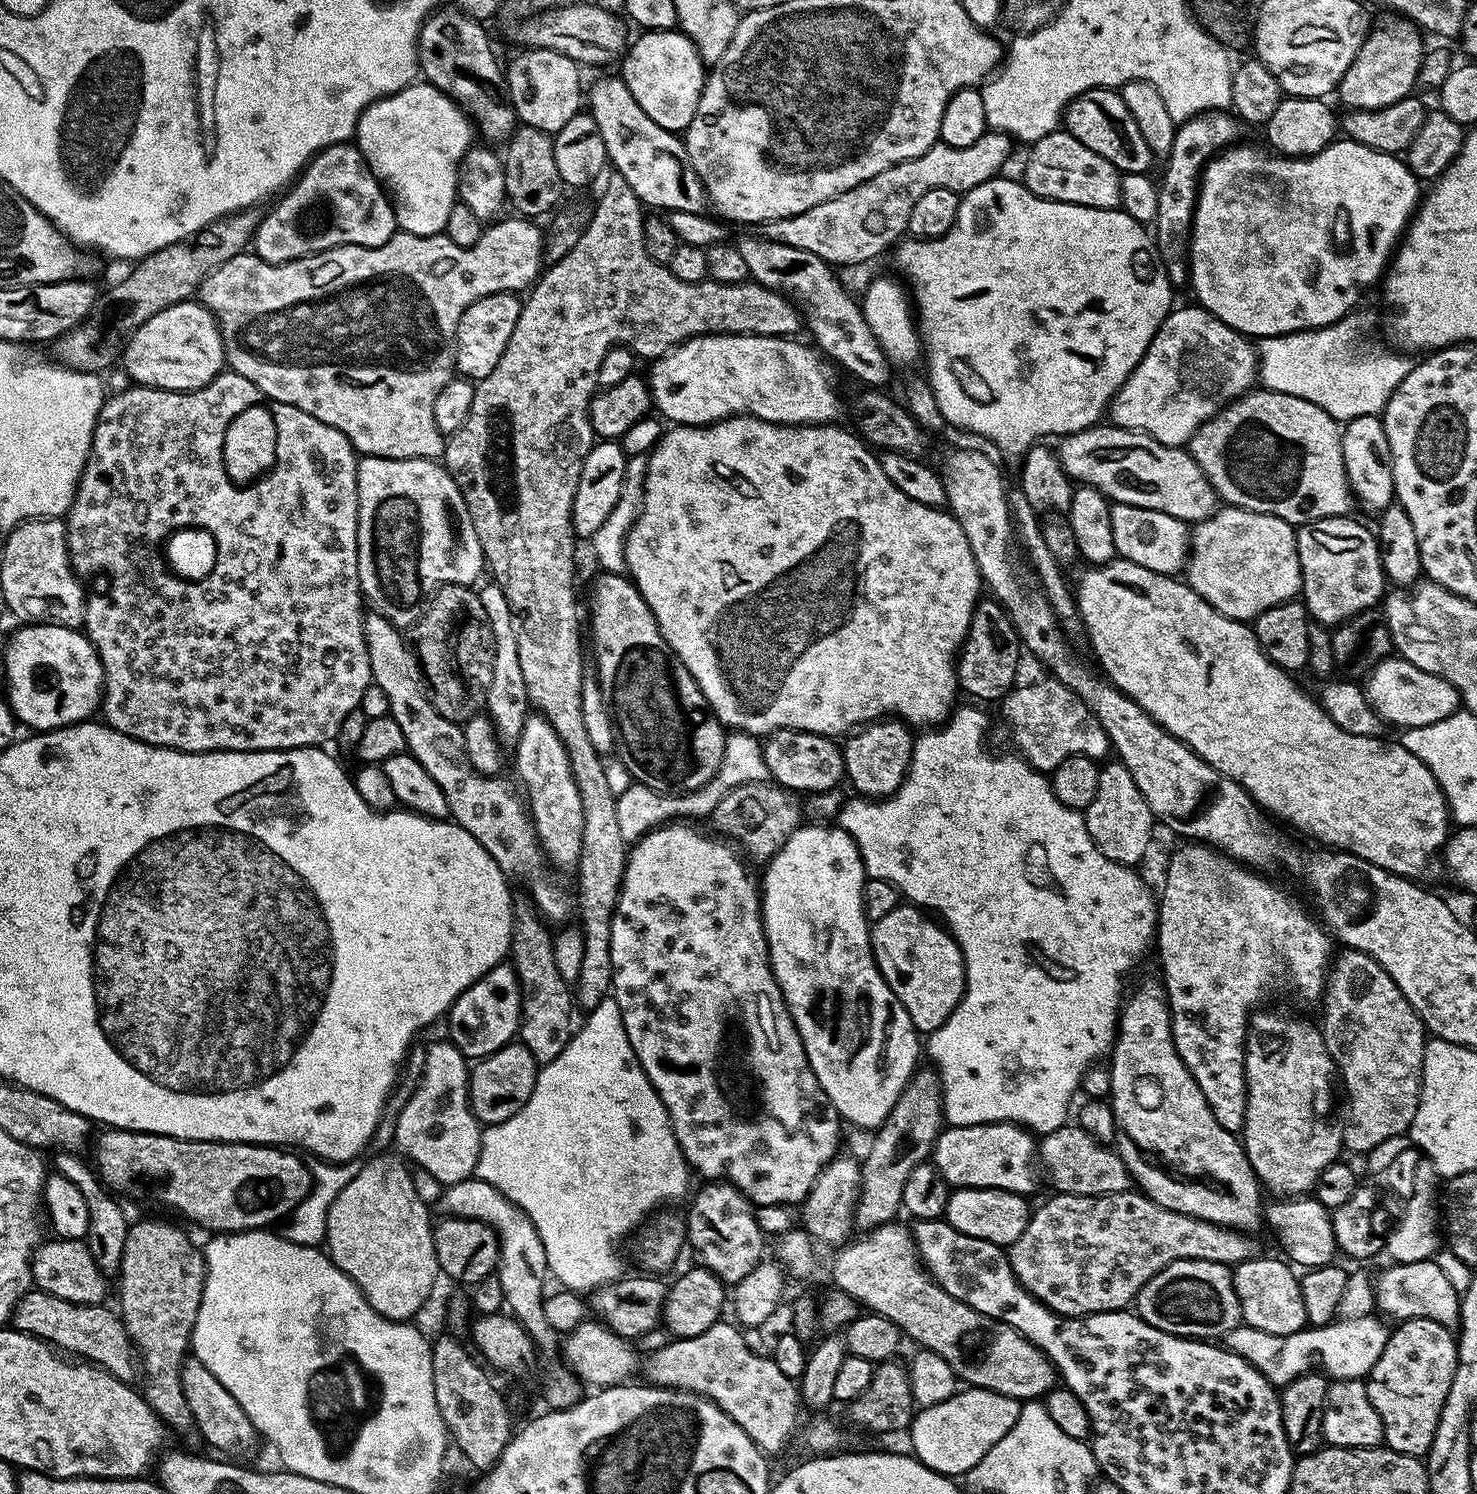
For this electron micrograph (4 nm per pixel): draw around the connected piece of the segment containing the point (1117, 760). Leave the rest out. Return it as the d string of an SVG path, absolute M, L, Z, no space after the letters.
M1109 750L1095 761L1096 789L1094 802L1090 802L1086 813L1090 834L1100 843L1100 847L1110 856L1125 862L1140 862L1152 848L1158 821L1153 808L1139 788L1132 770L1121 755Z

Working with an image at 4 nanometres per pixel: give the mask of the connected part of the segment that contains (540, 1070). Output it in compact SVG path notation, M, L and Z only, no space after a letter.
M524 1038L509 1041L492 1056L480 1060L475 1068L470 1080L470 1092L474 1097L475 1111L489 1124L505 1124L514 1122L514 1118L522 1118L522 1114L532 1108L534 1089L543 1085L546 1079L545 1060Z

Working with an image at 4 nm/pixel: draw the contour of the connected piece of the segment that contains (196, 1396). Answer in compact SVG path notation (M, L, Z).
M189 1357L183 1366L182 1374L182 1390L186 1395L187 1405L190 1406L191 1414L195 1418L198 1432L201 1432L203 1438L214 1448L222 1451L226 1456L246 1460L260 1443L260 1435L252 1419L246 1414L242 1406L239 1405L238 1400L218 1378L211 1374L206 1366L196 1357Z

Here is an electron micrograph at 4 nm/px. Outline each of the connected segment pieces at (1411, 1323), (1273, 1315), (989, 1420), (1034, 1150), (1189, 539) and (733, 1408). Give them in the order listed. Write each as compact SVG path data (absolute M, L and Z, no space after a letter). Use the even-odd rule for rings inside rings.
M1430 1318L1406 1320L1397 1328L1400 1329L1389 1335L1378 1362L1374 1362L1371 1372L1366 1377L1369 1401L1381 1416L1381 1422L1384 1424L1383 1443L1394 1449L1395 1452L1401 1452L1407 1456L1423 1457L1434 1442L1438 1418L1442 1414L1446 1394L1450 1394L1450 1382L1454 1378L1456 1369L1458 1340L1453 1329L1442 1326Z
M1261 1254L1244 1260L1232 1268L1232 1281L1238 1294L1241 1321L1254 1330L1285 1336L1301 1332L1309 1321L1300 1293L1300 1280L1291 1272L1293 1269L1283 1259L1280 1260L1271 1260Z
M965 1387L950 1399L925 1405L908 1427L911 1451L928 1468L949 1478L964 1476L990 1448L1000 1442L1016 1424L1023 1403L1006 1395L978 1387Z
M959 1126L953 1127L953 1132L941 1131L936 1138L936 1145L932 1147L932 1154L930 1157L931 1163L936 1165L936 1169L942 1174L942 1178L953 1189L957 1188L1001 1188L1007 1192L1017 1192L1019 1196L1027 1197L1028 1192L1032 1192L1036 1188L1036 1172L1038 1174L1038 1140L1037 1137L1030 1133L1009 1130L993 1130L990 1128L961 1128Z
M1219 503L1218 508L1197 514L1187 521L1186 541L1180 558L1180 570L1174 579L1184 591L1196 600L1201 600L1206 607L1214 610L1239 628L1250 630L1254 624L1270 618L1279 611L1293 607L1301 599L1300 566L1296 553L1297 533L1291 524L1282 522L1277 516L1251 512L1237 504Z
M719 1322L697 1337L669 1339L669 1344L662 1345L645 1364L643 1361L643 1379L649 1385L658 1388L677 1388L679 1392L693 1392L705 1396L714 1401L726 1414L730 1414L730 1418L734 1418L734 1422L738 1422L738 1426L746 1430L746 1434L759 1446L761 1452L780 1452L791 1442L792 1435L800 1424L802 1401L797 1381L786 1378L786 1374L782 1374L782 1370L774 1366L771 1355L759 1356L758 1353L752 1352L751 1346L744 1341L744 1332L735 1323L732 1324Z

